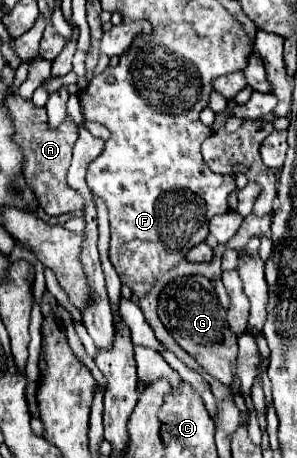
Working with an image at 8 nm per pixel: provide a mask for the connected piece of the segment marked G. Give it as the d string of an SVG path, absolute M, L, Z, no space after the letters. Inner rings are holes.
M185 276L171 280L159 294L157 314L167 328L167 332L175 338L175 342L191 356L195 362L221 384L229 386L233 380L233 372L237 370L237 338L227 326L227 310L219 304L215 294L215 286L205 276ZM171 302L179 302L179 308L171 308Z

